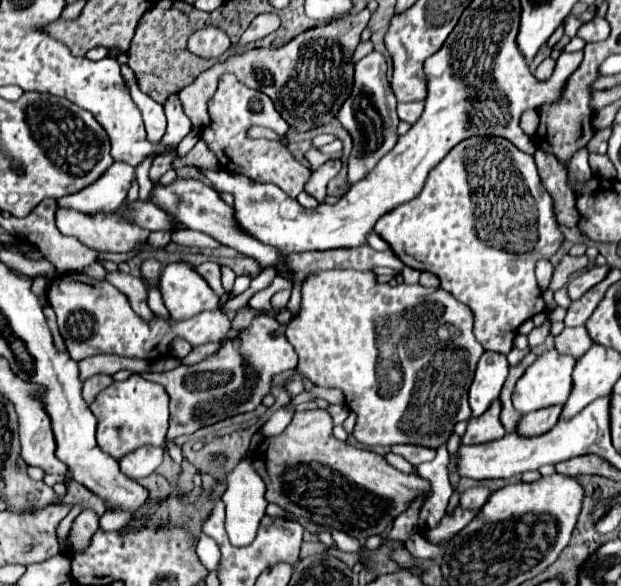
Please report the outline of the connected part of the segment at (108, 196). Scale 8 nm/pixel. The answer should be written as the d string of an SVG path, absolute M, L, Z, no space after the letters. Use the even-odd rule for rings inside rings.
M114 162L94 184L84 188L84 192L76 192L72 196L64 196L58 200L60 206L72 206L80 212L114 212L126 200L128 189L136 178L134 168L124 162Z

